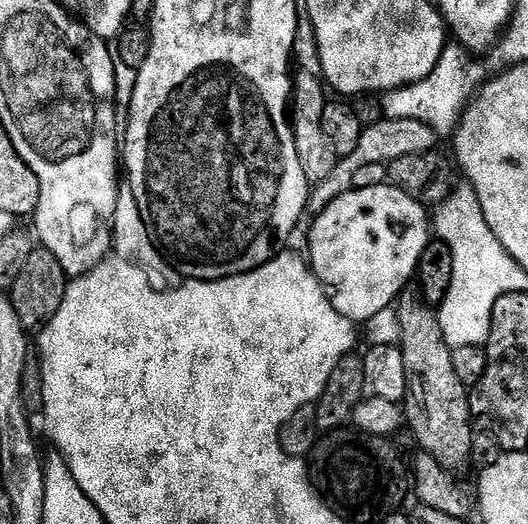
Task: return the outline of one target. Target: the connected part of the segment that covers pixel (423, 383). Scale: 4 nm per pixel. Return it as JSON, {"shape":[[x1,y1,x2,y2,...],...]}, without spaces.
{"shape":[[416,282,402,290,395,308,401,323,400,349,404,360,406,395,403,400,404,420,418,448,433,455,448,473,473,460,463,445,471,441,473,418,471,416,468,386,457,378,453,368,452,347,441,331,438,312,423,300,423,292]]}

